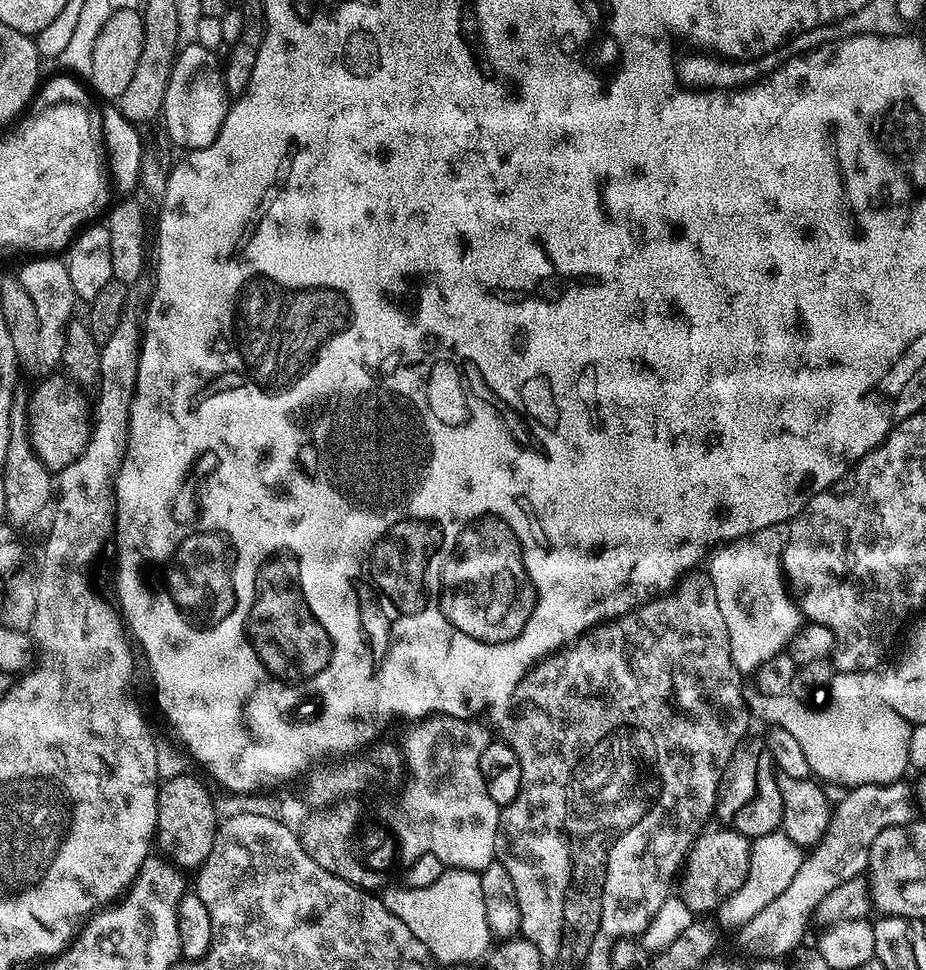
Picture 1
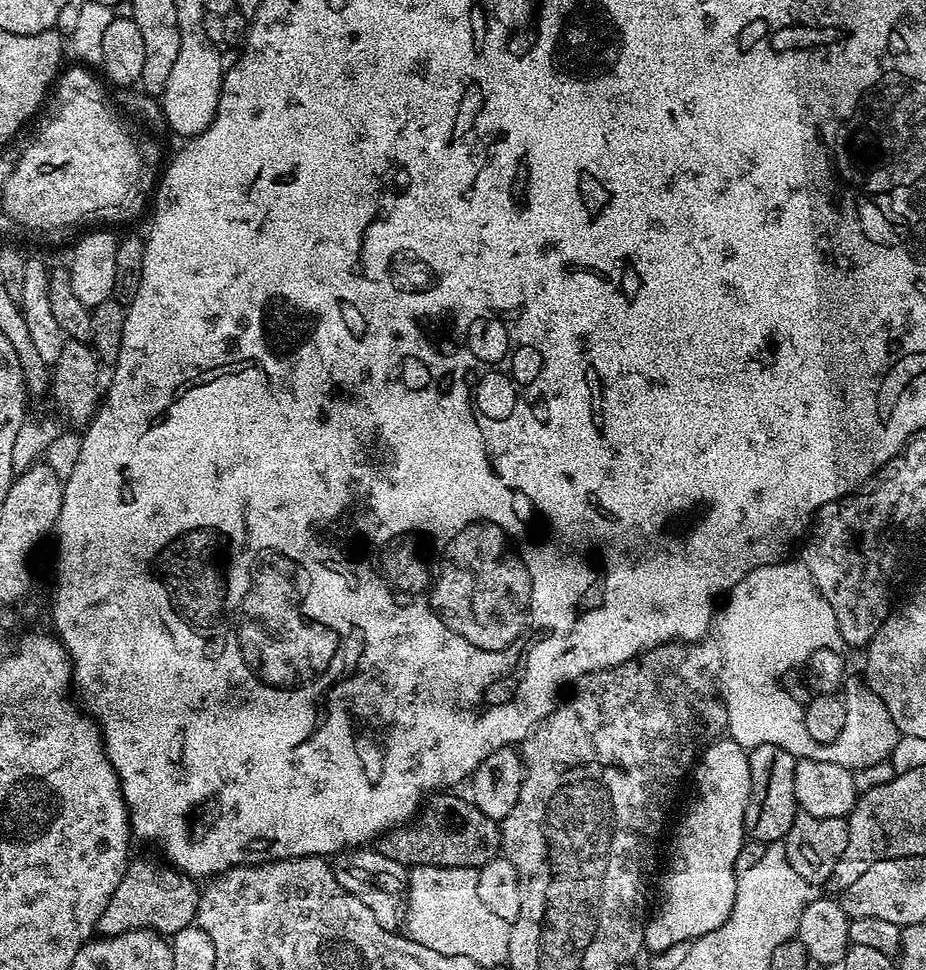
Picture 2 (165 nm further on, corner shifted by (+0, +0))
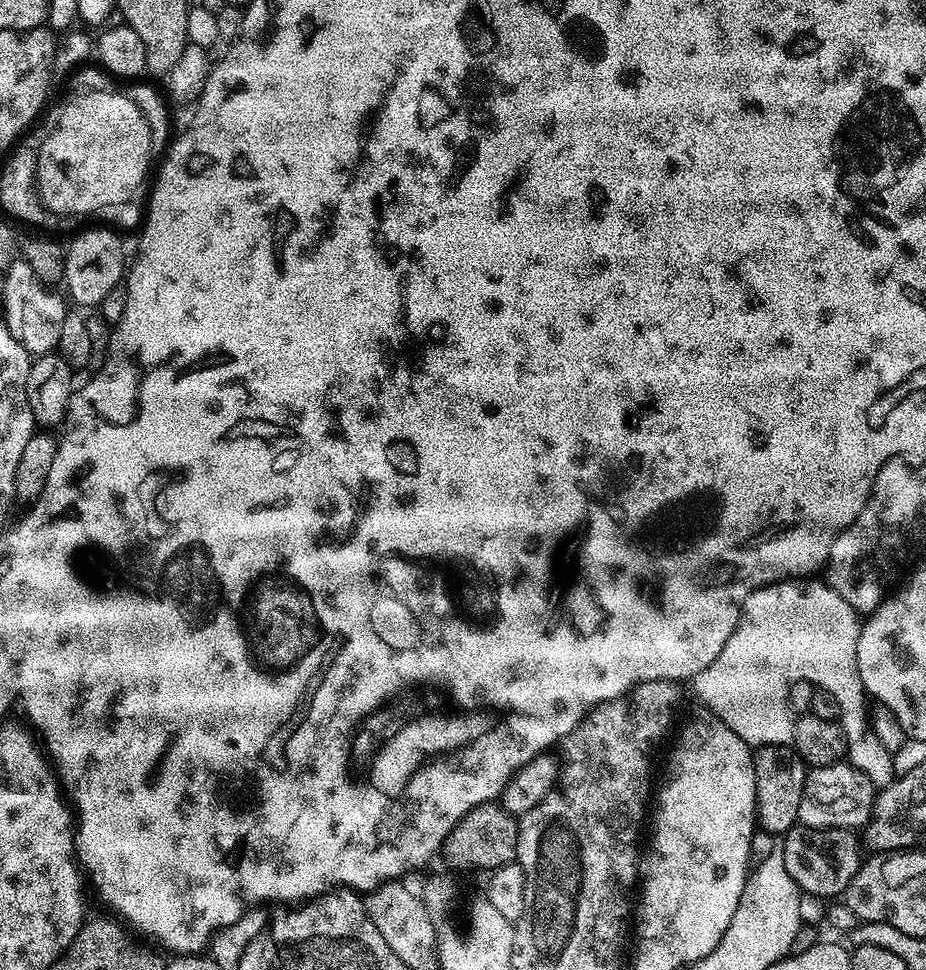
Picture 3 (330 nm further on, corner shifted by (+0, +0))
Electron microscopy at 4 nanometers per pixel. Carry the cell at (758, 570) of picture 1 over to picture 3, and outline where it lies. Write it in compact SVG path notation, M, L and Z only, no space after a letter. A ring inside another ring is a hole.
M819 580L811 581L809 588L807 583L801 581L780 581L776 584L770 584L766 587L753 589L746 595L742 602L742 611L740 614L738 626L735 628L735 633L730 636L726 642L726 646L723 647L722 653L719 654L718 658L714 660L712 665L706 670L702 670L698 675L693 676L690 681L690 687L696 691L696 696L705 704L707 711L711 715L715 716L717 720L721 720L726 726L730 726L730 730L734 730L734 734L738 734L738 738L742 738L750 746L763 746L766 744L786 744L791 745L792 743L792 725L794 723L794 715L791 710L791 706L788 704L789 690L794 684L808 683L814 688L819 688L819 691L827 693L828 696L834 698L838 702L838 708L840 712L839 725L844 732L844 741L846 749L847 761L854 765L856 769L861 770L868 778L870 778L873 787L876 789L885 788L885 786L892 784L895 780L895 772L893 768L893 755L883 746L874 732L872 724L872 718L870 711L866 706L868 703L867 693L864 691L862 686L861 674L858 671L858 660L857 660L857 646L858 638L860 637L860 625L861 619L859 613L853 610L848 602L834 589L829 587L827 583Z

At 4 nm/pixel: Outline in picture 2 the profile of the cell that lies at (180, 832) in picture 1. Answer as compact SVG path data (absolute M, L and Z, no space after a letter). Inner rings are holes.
M136 863L129 867L122 882L118 882L118 890L114 890L106 910L102 910L98 918L96 932L100 936L117 936L135 928L150 928L153 932L170 938L195 921L201 893L197 881L171 866L163 867Z

